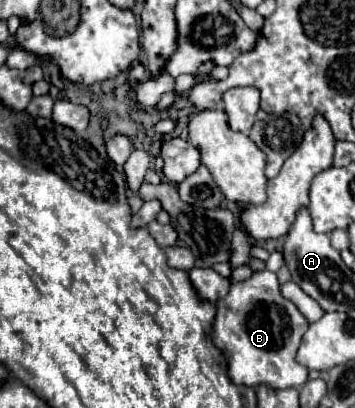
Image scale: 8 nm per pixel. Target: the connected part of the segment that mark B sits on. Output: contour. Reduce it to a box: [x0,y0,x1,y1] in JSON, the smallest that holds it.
[213,269,309,389]

